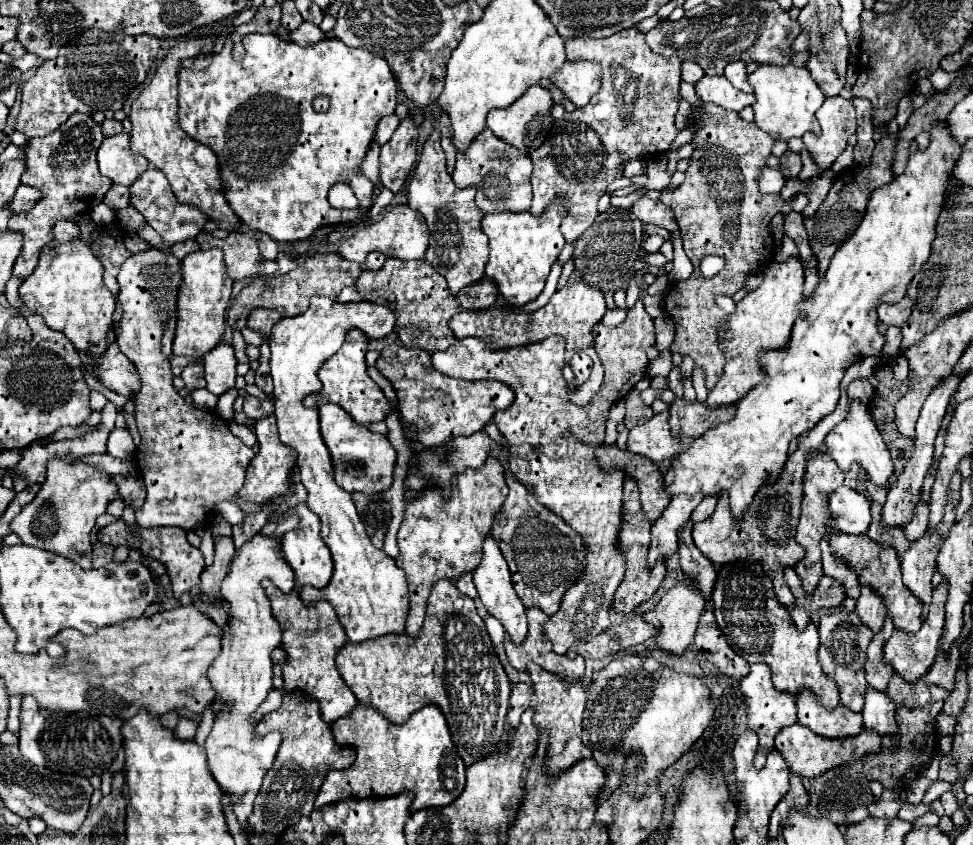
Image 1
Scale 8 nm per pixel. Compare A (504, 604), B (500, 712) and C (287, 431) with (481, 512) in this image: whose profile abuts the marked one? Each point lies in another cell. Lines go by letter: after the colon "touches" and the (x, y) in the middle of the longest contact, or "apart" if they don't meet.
A: touches (482, 553)
B: touches (426, 606)
C: touches (407, 592)

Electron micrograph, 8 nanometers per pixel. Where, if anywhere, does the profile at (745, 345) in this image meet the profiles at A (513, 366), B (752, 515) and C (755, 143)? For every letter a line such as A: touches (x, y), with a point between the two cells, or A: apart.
A: apart
B: apart
C: touches (721, 352)

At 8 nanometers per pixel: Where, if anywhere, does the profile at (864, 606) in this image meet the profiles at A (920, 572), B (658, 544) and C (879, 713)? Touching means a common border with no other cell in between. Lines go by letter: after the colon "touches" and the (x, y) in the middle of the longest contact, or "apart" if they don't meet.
A: apart
B: apart
C: apart

